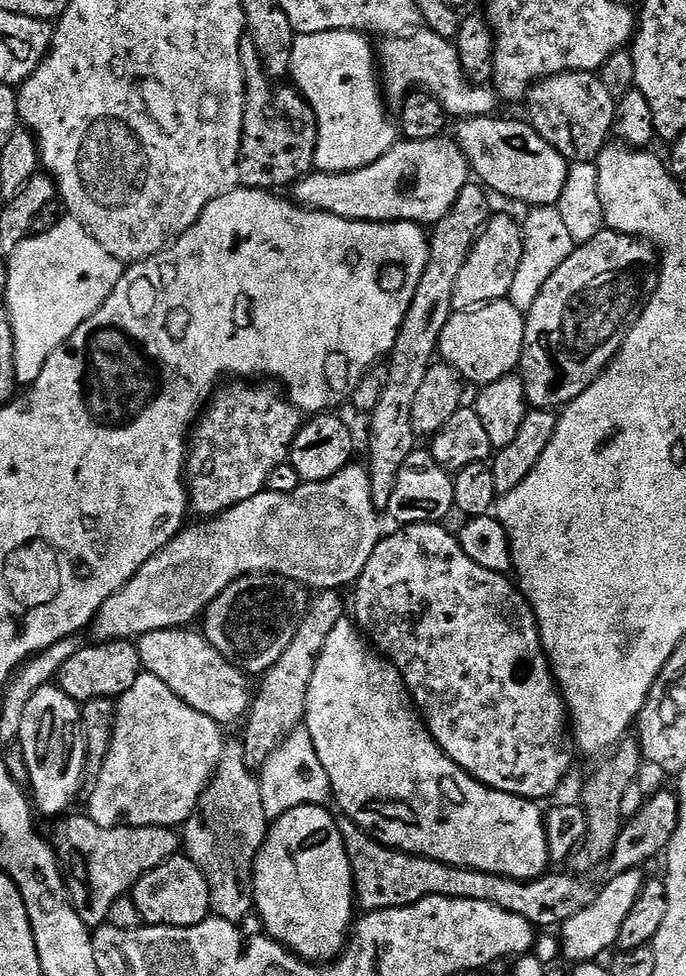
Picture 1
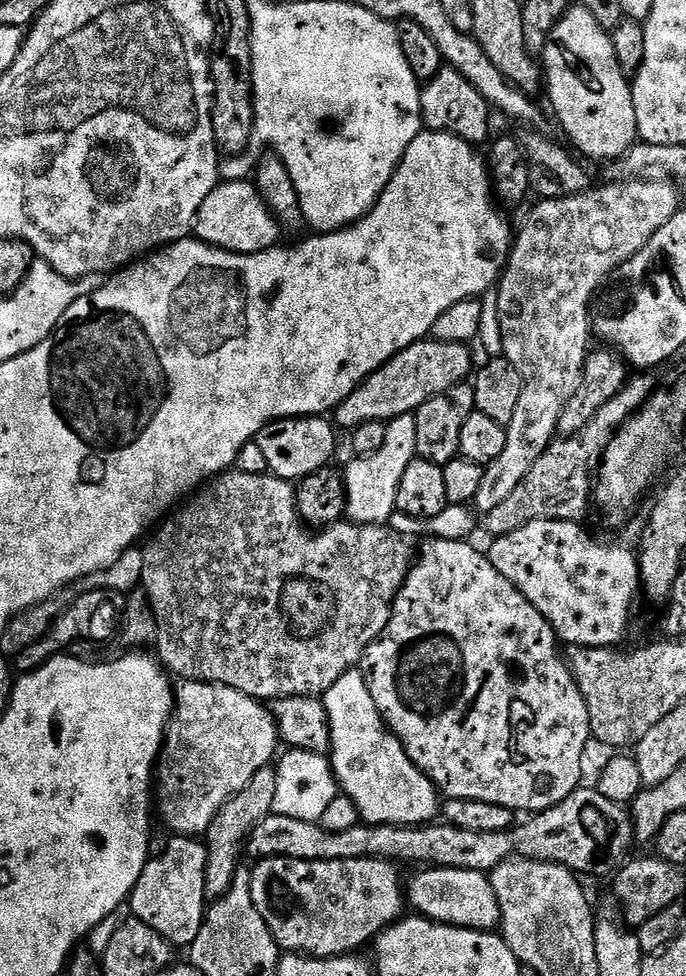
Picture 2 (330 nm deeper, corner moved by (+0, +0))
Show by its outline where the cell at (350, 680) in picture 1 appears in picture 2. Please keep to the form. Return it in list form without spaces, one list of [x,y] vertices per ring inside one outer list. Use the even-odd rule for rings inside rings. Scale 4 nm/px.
[[[344,672],[322,699],[332,735],[332,772],[339,791],[358,806],[361,821],[394,826],[433,823],[442,808],[436,786],[418,766],[414,766],[403,742],[389,730],[378,706],[374,706],[374,698],[370,698],[363,672]]]

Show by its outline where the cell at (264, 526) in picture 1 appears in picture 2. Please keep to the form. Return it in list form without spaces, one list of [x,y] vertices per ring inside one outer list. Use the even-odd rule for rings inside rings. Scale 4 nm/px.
[[[415,415],[399,416],[387,421],[388,429],[382,447],[369,456],[356,456],[343,469],[344,490],[348,505],[346,516],[349,521],[358,524],[387,525],[396,511],[398,486],[402,482],[402,474],[406,474],[406,466],[417,459],[416,443],[418,433],[414,431]]]

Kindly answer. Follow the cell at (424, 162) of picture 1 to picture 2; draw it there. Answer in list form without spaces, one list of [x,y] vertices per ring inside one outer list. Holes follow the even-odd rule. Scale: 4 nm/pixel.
[[[224,180],[217,184],[214,190],[210,190],[206,202],[202,202],[202,210],[198,210],[194,229],[195,239],[215,248],[238,254],[254,254],[255,252],[265,252],[267,248],[275,248],[281,243],[280,234],[282,235],[282,227],[279,221],[264,204],[254,183],[248,180]]]

